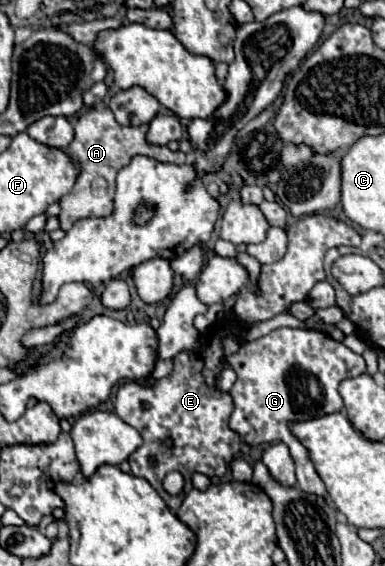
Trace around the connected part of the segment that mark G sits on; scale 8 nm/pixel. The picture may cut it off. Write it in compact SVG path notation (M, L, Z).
M277 328L271 334L243 342L239 350L225 356L223 362L235 370L237 382L229 390L235 410L229 418L229 428L249 446L285 442L297 466L297 486L329 502L325 484L317 476L305 446L287 428L293 420L311 420L343 410L343 400L337 386L345 378L365 372L365 360L351 352L343 342L333 340L327 332L307 328Z

